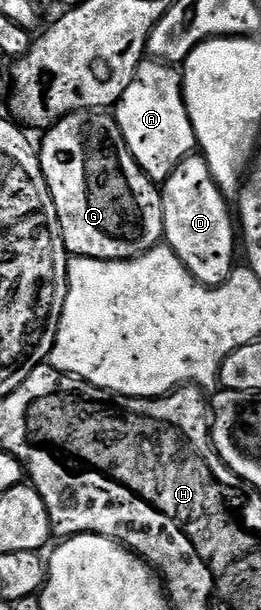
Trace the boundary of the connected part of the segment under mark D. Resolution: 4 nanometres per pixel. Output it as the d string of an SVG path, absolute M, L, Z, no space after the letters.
M202 155L188 157L162 183L162 207L164 208L164 241L182 259L186 271L194 275L199 285L221 285L237 268L236 249L238 253L238 233L234 228L234 217L228 214L225 194L214 183L214 175L210 175L210 167Z

